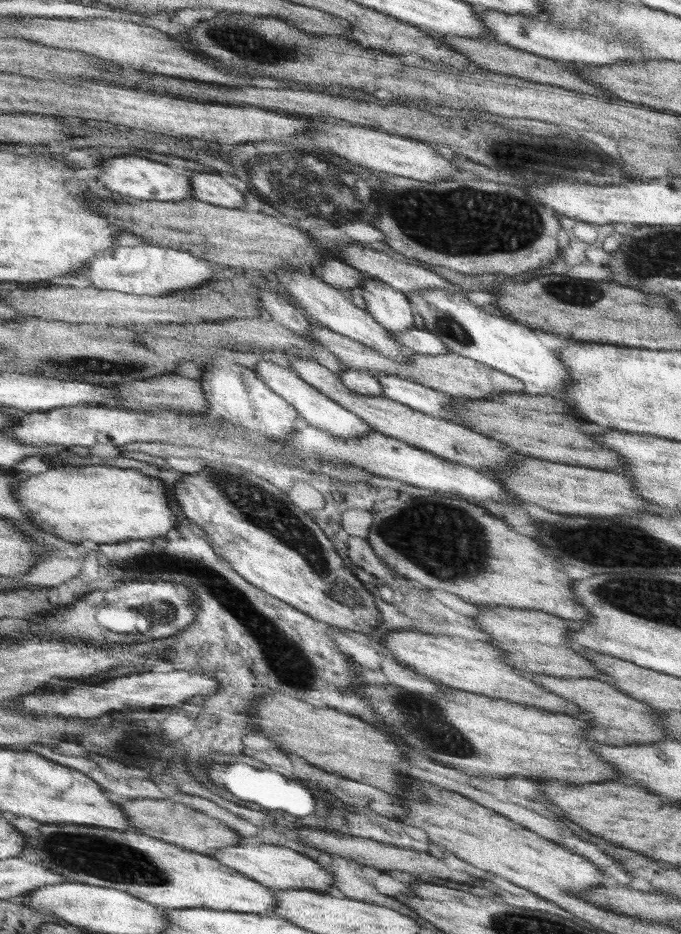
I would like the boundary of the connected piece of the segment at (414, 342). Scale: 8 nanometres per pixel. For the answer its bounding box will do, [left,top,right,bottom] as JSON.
[391,328,451,356]

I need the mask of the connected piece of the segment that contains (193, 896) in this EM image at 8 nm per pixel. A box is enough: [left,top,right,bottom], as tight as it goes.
[26,823,277,914]

